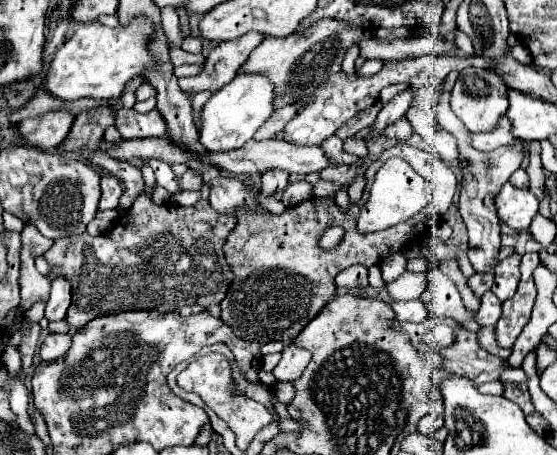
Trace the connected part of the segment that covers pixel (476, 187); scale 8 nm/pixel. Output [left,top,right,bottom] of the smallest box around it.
[437,71,525,273]

